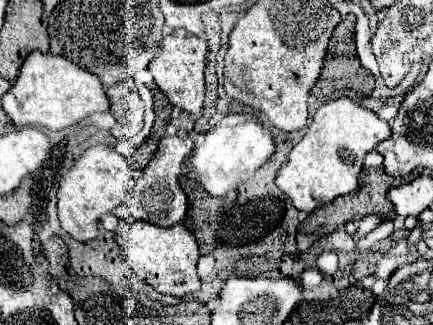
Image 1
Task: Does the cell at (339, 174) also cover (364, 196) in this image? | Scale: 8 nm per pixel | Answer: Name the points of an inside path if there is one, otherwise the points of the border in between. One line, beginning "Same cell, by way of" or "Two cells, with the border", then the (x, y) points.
Two cells, with the border (308, 214), (311, 214), (319, 207), (325, 206), (327, 203), (333, 202), (340, 196), (351, 194), (354, 190), (357, 190), (359, 175), (364, 168)

